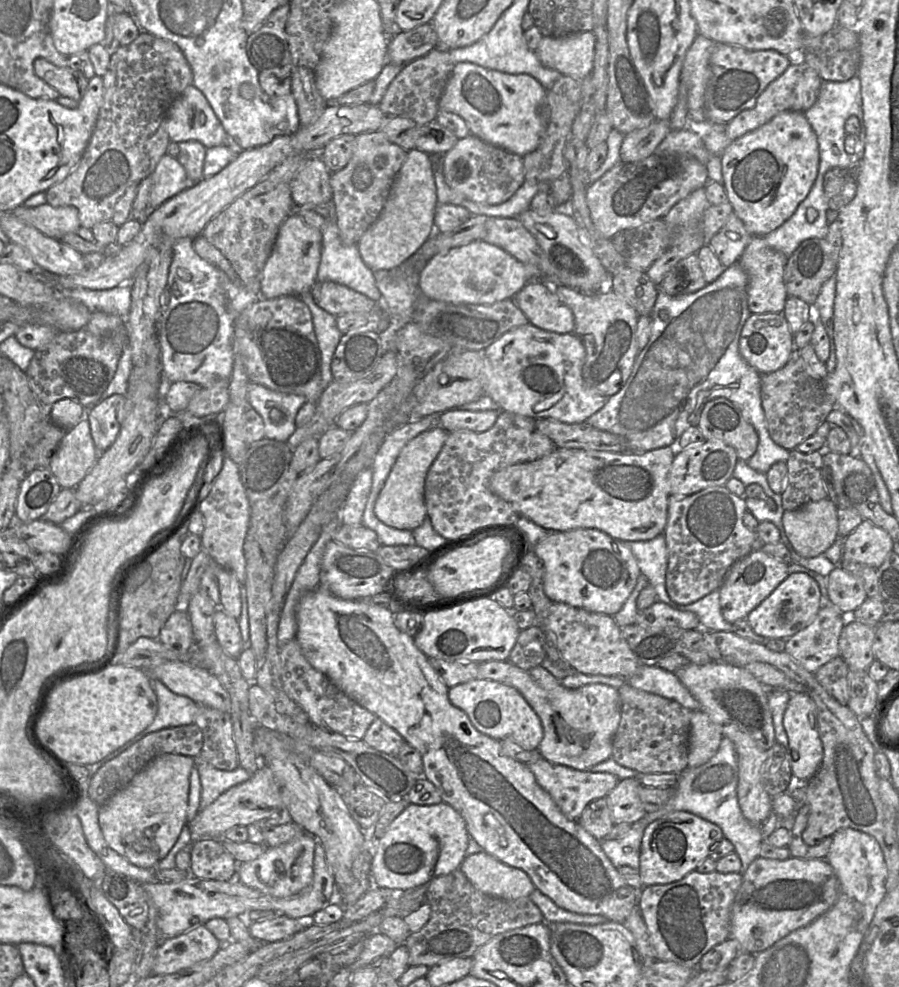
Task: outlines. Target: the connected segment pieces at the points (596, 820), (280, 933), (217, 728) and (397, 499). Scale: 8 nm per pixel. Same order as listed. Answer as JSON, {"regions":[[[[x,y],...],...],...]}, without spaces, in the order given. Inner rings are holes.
{"regions":[[[[606,797],[588,804],[577,821],[599,841],[604,840],[615,825]]],[[[278,914],[274,918],[249,922],[251,935],[262,942],[278,942],[286,940],[302,930],[308,921]]],[[[199,705],[194,723],[203,734],[203,746],[194,764],[206,763],[232,771],[239,767],[230,713]]],[[[441,426],[430,428],[409,441],[401,450],[375,502],[374,512],[382,523],[398,530],[410,531],[423,523],[427,517],[426,476],[440,453],[447,436],[448,431]]]]}

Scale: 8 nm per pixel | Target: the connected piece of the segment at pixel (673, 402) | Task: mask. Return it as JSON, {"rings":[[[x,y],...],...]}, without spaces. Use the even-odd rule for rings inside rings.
{"rings":[[[735,263],[724,269],[722,274],[702,289],[680,296],[669,296],[659,290],[651,317],[651,334],[645,347],[636,356],[632,371],[624,386],[615,395],[607,398],[605,405],[585,423],[592,427],[623,437],[628,444],[628,452],[644,453],[654,449],[675,446],[681,434],[690,427],[698,425],[701,412],[707,402],[716,398],[726,398],[736,405],[744,419],[749,422],[758,434],[758,446],[754,455],[748,460],[738,460],[733,477],[745,486],[752,483],[763,488],[766,497],[774,500],[775,510],[770,510],[766,501],[759,498],[745,498],[747,510],[758,522],[772,522],[780,531],[780,541],[790,550],[792,562],[827,577],[835,566],[824,554],[805,558],[798,555],[791,547],[782,525],[784,509],[781,494],[775,493],[768,485],[765,473],[777,462],[786,462],[790,451],[777,445],[770,437],[767,421],[762,408],[760,373],[751,367],[740,355],[739,339],[743,326],[750,317],[748,308],[748,276],[742,267]]]}

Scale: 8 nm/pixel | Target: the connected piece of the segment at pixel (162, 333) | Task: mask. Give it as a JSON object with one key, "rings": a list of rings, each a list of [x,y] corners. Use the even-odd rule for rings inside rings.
{"rings":[[[189,237],[175,241],[173,245],[167,289],[170,301],[167,308],[162,309],[158,322],[158,344],[165,381],[207,386],[217,379],[230,379],[235,359],[235,321],[261,296],[251,292],[239,280],[232,281],[216,266],[202,259],[194,250],[194,240]],[[180,268],[191,273],[190,281],[179,277]]]}

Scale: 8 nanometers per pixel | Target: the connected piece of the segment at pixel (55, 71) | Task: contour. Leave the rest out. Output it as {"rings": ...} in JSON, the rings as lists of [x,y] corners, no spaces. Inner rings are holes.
{"rings":[[[43,58],[34,60],[35,74],[49,86],[57,90],[60,96],[80,101],[86,93],[89,80],[79,71],[69,66],[60,68]]]}

